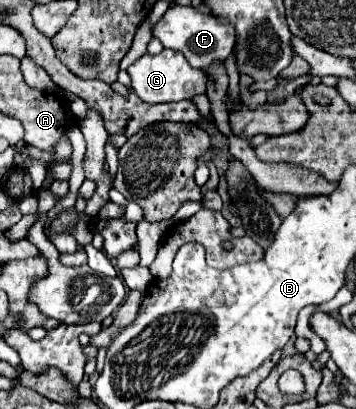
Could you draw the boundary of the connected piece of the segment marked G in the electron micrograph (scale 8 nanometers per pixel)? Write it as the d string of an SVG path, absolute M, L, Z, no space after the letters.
M163 50L157 56L143 54L137 62L133 62L127 68L127 72L131 76L133 92L149 104L165 104L165 102L179 102L179 100L193 98L193 96L205 92L205 82L207 82L205 72L191 68L185 60L185 56L175 50Z

